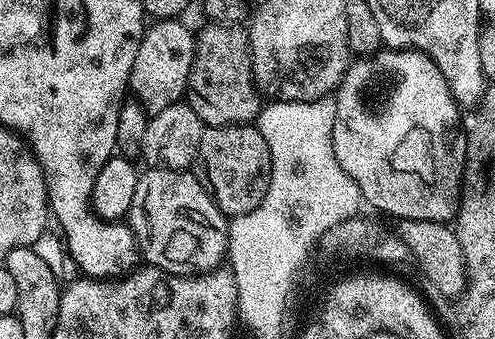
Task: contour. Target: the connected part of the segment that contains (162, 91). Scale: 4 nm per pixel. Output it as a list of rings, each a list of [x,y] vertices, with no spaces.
[[[177,18],[154,21],[146,29],[139,44],[139,52],[135,52],[135,64],[131,64],[128,84],[132,97],[146,114],[158,114],[163,108],[184,99],[185,85],[189,83],[189,72],[193,63],[194,37],[194,31]]]

